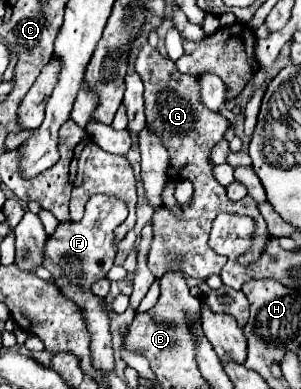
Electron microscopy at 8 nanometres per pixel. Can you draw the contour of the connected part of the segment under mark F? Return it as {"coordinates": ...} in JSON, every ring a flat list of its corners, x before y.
{"coordinates":[[94,195,86,203,84,219,80,223,74,223,74,221,60,223,56,233,46,241,46,253,44,253,44,267,52,273,60,291,66,297,70,297,86,317,86,325,92,337,92,343,90,343,92,361,94,361,94,367,102,371,114,371,112,333,110,333,110,321,108,321,108,307,104,305,104,299,92,295,90,285,94,281,104,279,104,275,110,271,112,261,116,257,116,251,112,247,114,229,122,225,126,217,128,217,128,205,122,199,114,195]]}

